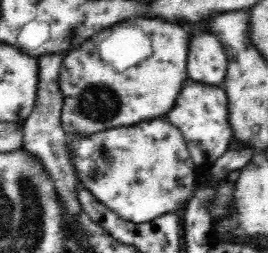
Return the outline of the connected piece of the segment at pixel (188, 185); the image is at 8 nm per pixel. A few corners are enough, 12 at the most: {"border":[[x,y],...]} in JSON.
{"border":[[149,119],[68,135],[77,178],[142,223],[192,199],[182,132]]}

